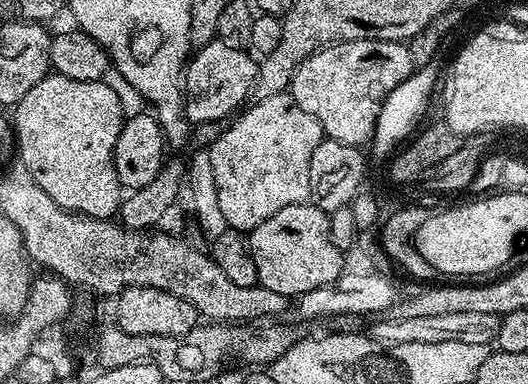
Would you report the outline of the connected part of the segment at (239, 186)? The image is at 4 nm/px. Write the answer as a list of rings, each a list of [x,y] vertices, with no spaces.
[[[290,92],[269,95],[269,99],[248,104],[209,146],[213,179],[217,183],[217,200],[221,203],[221,215],[225,215],[228,226],[250,231],[265,223],[265,219],[277,215],[281,207],[304,204],[309,198],[309,162],[313,160],[313,151],[317,151],[324,139],[321,123],[317,123],[309,111],[297,107]]]

